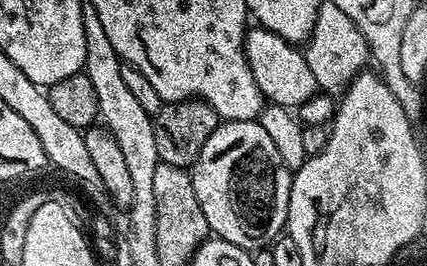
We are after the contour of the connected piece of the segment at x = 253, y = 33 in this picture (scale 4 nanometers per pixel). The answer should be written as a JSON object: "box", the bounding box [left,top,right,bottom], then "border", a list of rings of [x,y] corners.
{"box":[245,25,318,108],"border":[[[254,25],[245,31],[245,55],[251,76],[255,76],[255,84],[259,84],[259,92],[266,103],[296,108],[303,104],[303,100],[318,93],[315,75],[311,73],[304,53],[294,43],[283,40],[283,36]]]}

